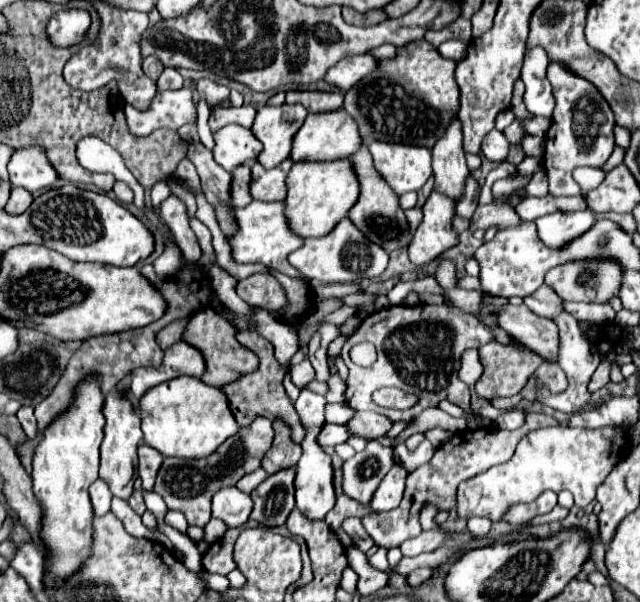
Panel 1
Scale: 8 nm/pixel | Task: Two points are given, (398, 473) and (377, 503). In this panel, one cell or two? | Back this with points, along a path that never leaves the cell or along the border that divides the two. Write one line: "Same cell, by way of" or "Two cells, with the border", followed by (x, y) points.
Same cell, by way of (393, 488), (380, 498)

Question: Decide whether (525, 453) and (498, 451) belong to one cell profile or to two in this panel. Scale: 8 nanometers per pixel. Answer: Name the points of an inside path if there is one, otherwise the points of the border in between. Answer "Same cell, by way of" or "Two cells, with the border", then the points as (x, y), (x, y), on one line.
Two cells, with the border (481, 473), (488, 471), (493, 465), (506, 463), (513, 456), (516, 446), (521, 442), (521, 439), (531, 431), (539, 429)

